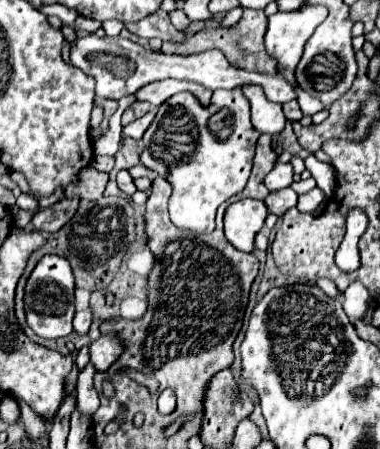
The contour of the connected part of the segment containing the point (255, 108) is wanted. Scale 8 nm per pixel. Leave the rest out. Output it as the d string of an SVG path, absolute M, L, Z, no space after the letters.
M245 87L243 95L251 103L253 127L259 133L269 133L269 135L277 137L285 127L285 115L283 115L281 105L269 103L265 93L261 93L261 89L257 89L257 87Z

